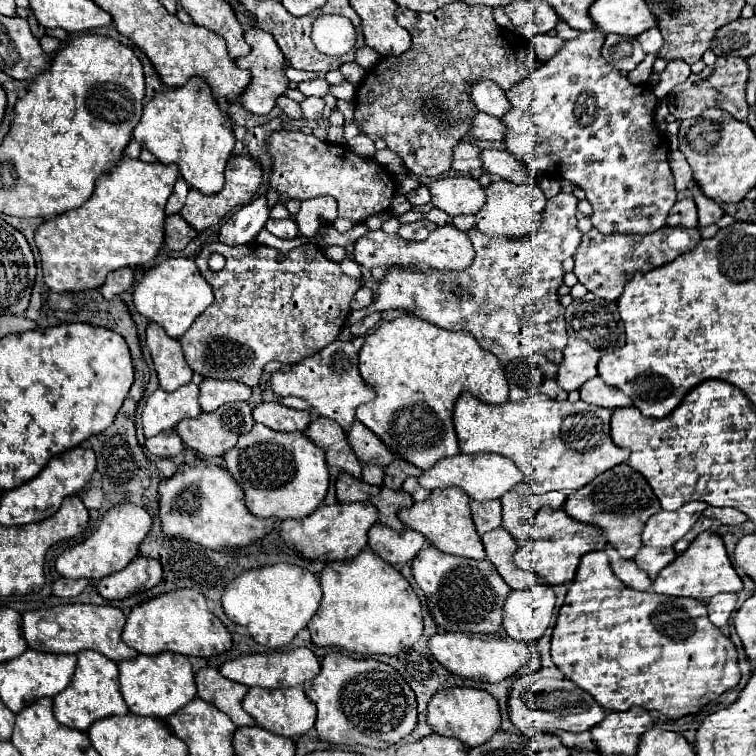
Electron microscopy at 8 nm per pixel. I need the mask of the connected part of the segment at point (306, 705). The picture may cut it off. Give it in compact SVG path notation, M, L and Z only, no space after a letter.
M249 688L249 692L243 698L243 710L253 716L255 724L279 734L279 736L289 736L289 738L299 738L303 736L307 730L313 728L317 710L315 704L305 696L303 688Z

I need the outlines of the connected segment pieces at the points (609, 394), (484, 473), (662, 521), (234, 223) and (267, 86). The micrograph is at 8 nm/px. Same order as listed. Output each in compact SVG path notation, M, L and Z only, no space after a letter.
M595 376L589 382L585 382L579 392L581 392L583 402L589 402L589 404L595 404L595 406L603 406L603 408L611 408L611 410L633 406L631 398L627 398L621 390L607 386L601 376Z
M481 452L481 454L457 454L439 460L435 466L431 466L419 476L419 484L427 490L459 486L471 496L471 500L495 500L501 498L507 490L511 490L515 484L519 484L523 478L525 478L523 472L509 458L501 454Z
M691 500L691 502L685 502L675 512L659 510L647 520L643 528L643 544L653 548L673 546L677 540L681 540L689 532L689 528L699 520L705 508L707 508L707 502Z
M255 198L249 204L241 206L219 230L219 242L227 246L239 246L239 244L251 244L259 230L265 226L269 218L267 198Z
M249 28L249 30L245 30L245 42L251 46L251 52L247 56L239 58L237 66L247 68L253 74L253 78L251 78L251 84L247 86L247 90L241 96L241 104L243 104L243 108L247 108L253 114L269 114L273 110L277 98L289 88L289 80L287 80L285 68L283 68L285 58L283 58L283 52L279 50L275 38L267 32Z

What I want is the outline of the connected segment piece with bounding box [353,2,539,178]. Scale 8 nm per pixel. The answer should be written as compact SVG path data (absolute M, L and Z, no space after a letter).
M451 2L451 6L443 6L443 10L431 14L397 8L395 16L413 36L413 44L401 56L381 58L357 84L353 122L359 124L359 132L371 140L385 140L387 148L401 156L411 174L435 178L451 168L451 152L467 134L467 126L471 126L471 118L477 114L471 102L471 86L481 80L493 80L501 88L511 88L515 82L529 76L539 66L539 60L531 38L505 32L495 22L491 6Z

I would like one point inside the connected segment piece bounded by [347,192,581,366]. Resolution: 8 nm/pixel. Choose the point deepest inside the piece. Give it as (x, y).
(507, 298)

